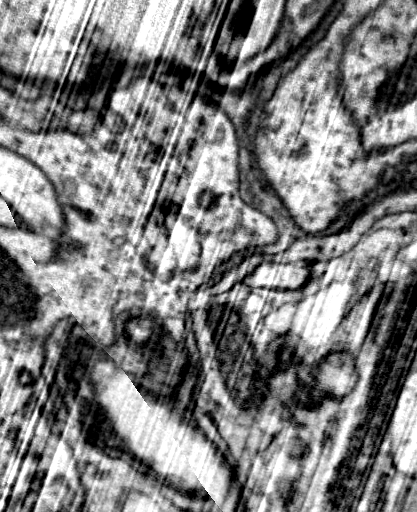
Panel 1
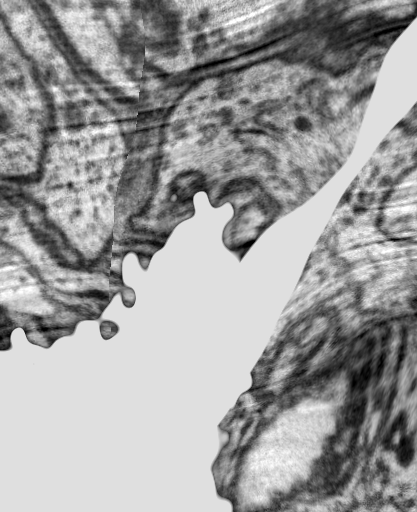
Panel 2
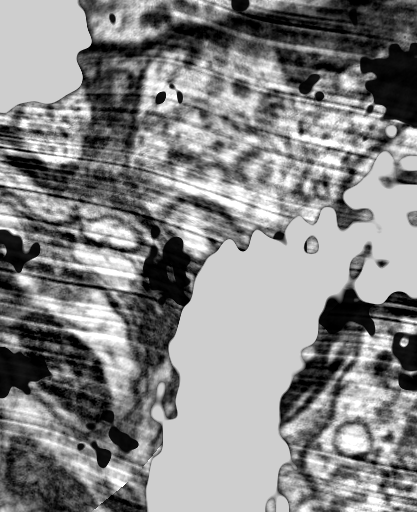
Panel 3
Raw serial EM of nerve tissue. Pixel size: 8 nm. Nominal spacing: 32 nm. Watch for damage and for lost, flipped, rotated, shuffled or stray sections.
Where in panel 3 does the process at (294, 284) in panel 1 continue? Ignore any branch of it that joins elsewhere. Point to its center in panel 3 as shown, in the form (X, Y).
(119, 235)

